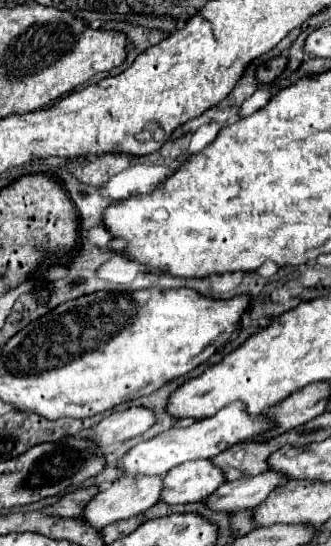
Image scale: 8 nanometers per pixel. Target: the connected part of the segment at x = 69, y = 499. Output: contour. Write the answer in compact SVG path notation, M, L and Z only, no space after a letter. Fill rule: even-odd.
M80 488L76 492L64 494L56 504L44 508L46 514L56 514L56 516L68 516L68 518L78 518L84 514L86 504L98 494L98 488Z

